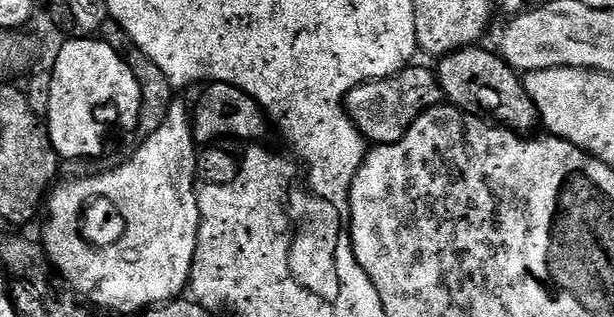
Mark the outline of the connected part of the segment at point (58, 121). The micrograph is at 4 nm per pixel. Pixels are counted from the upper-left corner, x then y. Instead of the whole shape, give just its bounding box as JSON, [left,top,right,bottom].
[47,37,141,159]

